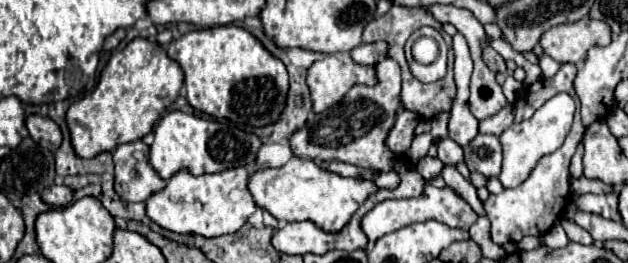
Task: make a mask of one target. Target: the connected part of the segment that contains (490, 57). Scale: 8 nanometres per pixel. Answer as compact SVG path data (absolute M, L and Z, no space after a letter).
M484 47L482 49L482 59L484 63L494 71L494 73L506 73L506 65L504 65L504 59L492 49L492 47Z

